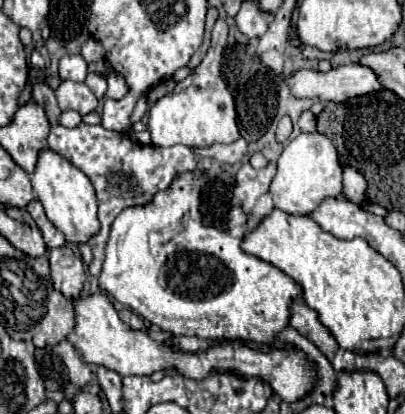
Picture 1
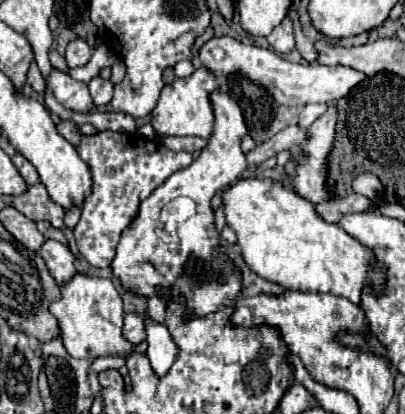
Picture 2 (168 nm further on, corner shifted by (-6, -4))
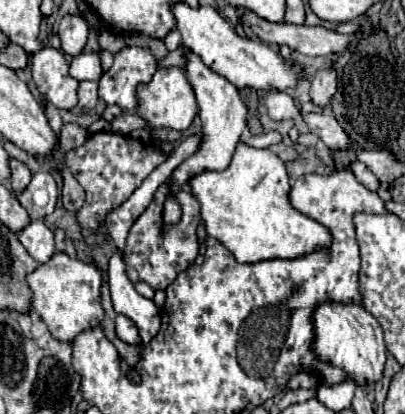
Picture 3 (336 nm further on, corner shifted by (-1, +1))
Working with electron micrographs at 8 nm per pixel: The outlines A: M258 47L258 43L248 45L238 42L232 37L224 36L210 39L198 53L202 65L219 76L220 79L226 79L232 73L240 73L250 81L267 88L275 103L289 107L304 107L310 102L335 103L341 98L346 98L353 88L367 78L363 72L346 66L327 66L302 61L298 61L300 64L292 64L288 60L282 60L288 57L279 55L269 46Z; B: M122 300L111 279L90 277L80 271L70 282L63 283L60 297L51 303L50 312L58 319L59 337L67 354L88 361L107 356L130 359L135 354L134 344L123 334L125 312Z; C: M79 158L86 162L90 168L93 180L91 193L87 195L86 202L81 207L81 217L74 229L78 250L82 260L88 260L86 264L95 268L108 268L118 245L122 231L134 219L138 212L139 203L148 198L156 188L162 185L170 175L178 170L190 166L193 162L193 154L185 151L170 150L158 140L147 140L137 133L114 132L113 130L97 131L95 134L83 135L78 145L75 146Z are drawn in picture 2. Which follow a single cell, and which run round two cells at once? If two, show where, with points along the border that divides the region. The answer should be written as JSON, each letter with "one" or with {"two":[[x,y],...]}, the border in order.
{"A":"one","B":"one","C":"one"}

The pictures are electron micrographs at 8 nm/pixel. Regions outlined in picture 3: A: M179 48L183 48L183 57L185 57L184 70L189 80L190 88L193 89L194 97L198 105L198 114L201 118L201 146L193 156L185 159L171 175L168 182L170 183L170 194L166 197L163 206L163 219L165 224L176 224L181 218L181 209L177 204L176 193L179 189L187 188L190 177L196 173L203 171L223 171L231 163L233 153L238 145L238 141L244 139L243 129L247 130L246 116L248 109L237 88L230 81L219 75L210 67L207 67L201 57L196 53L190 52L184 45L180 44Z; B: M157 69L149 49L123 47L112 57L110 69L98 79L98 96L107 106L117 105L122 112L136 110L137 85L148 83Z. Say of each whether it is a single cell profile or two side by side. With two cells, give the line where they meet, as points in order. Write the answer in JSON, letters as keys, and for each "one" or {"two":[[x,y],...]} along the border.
{"A":"one","B":"one"}

